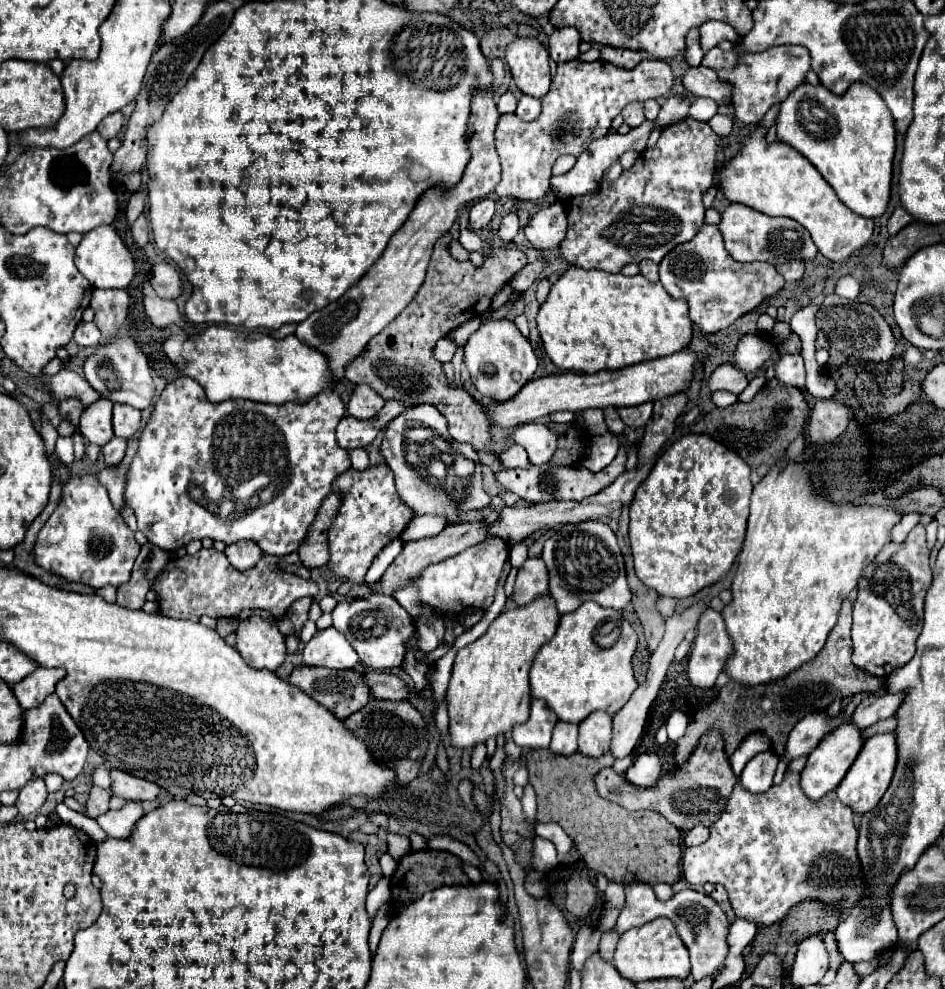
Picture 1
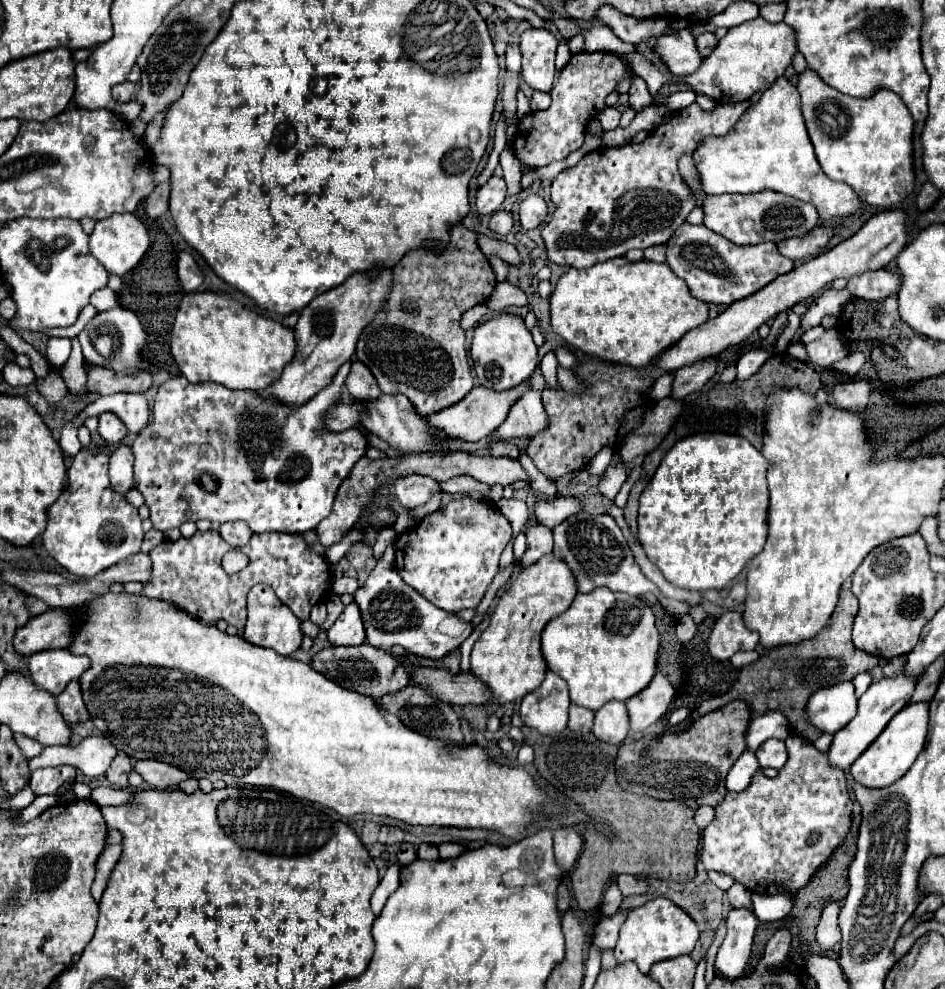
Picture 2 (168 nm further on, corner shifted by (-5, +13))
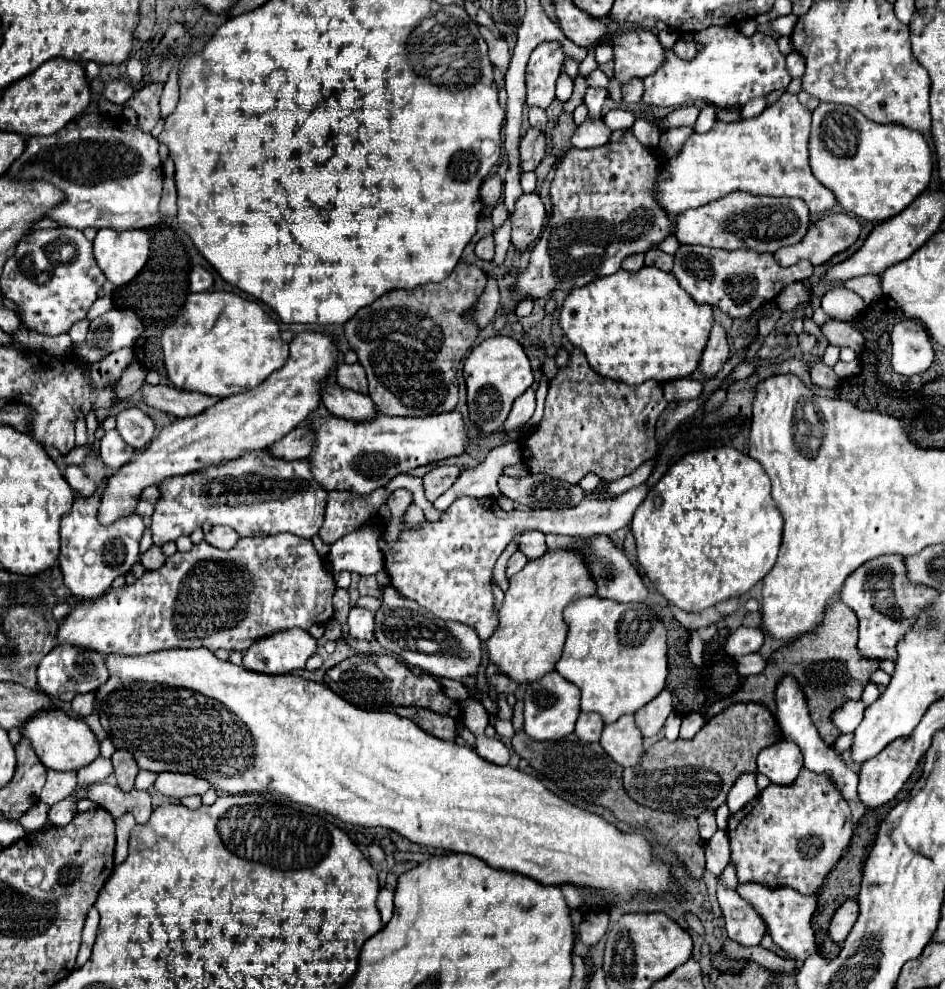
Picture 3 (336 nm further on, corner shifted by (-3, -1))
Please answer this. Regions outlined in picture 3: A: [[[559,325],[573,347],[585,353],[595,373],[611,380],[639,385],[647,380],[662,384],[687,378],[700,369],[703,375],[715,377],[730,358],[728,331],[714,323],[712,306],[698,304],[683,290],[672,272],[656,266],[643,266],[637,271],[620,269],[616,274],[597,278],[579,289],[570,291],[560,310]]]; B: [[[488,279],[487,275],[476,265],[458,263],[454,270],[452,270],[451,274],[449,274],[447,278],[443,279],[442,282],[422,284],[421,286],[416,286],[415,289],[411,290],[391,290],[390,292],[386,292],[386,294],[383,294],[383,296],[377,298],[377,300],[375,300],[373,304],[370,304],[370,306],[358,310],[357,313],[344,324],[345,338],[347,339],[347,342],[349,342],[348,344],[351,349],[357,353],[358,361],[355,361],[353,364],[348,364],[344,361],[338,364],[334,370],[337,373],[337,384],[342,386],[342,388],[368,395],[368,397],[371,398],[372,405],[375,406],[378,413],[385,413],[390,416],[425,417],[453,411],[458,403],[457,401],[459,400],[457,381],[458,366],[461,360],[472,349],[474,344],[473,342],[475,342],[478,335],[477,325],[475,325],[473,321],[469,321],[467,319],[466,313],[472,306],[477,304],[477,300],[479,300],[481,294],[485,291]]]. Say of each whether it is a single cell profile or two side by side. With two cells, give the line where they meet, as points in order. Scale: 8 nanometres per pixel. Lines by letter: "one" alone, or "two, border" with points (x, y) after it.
A: two, border (714, 323), (710, 327), (698, 368)
B: two, border (357, 361), (364, 369), (368, 394)

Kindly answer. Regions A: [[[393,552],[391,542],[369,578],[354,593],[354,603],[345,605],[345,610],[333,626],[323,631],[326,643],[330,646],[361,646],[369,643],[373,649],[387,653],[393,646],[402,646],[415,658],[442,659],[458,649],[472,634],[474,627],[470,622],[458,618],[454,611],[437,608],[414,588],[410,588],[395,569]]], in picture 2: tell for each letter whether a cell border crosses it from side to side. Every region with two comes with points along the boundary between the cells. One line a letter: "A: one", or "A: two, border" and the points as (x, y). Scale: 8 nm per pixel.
A: two, border (353, 603), (357, 606), (357, 611), (360, 614), (366, 642)

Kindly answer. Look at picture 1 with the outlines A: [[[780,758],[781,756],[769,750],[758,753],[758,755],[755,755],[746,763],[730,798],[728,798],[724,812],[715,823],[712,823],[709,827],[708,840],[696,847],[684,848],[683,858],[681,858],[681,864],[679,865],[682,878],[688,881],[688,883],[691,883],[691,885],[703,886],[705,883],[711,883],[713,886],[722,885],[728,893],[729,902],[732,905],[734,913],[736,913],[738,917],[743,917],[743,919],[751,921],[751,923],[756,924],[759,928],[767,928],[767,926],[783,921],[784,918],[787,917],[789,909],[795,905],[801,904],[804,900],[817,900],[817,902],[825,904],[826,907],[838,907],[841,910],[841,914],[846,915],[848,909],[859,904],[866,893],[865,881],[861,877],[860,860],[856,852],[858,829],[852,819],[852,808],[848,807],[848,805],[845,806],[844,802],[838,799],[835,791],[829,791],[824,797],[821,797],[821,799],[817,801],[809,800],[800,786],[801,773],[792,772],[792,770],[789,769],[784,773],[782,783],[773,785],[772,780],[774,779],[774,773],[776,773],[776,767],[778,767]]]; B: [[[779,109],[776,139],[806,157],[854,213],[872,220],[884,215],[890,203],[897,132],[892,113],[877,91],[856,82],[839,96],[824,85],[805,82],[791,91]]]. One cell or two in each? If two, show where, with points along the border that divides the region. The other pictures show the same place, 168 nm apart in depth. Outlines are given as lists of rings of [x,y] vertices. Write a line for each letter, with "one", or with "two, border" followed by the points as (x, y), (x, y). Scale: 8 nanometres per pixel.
A: two, border (737, 781), (753, 793), (763, 792), (772, 786)
B: one

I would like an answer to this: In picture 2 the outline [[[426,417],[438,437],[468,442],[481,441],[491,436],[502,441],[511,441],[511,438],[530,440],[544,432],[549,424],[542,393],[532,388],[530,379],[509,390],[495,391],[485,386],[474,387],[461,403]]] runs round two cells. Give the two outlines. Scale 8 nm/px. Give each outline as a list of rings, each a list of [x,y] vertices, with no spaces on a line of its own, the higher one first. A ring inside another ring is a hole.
[[[530,379],[521,382],[515,388],[502,391],[495,391],[485,386],[477,386],[473,388],[473,391],[469,391],[469,394],[465,396],[464,400],[461,400],[461,403],[445,408],[445,411],[426,415],[427,421],[430,427],[437,432],[438,437],[461,439],[468,442],[481,441],[484,438],[493,436],[498,426],[506,420],[513,404],[516,404],[517,400],[531,389]]]
[[[532,388],[513,404],[506,420],[493,433],[493,438],[502,441],[511,441],[511,438],[530,440],[544,432],[548,424],[542,393]]]

